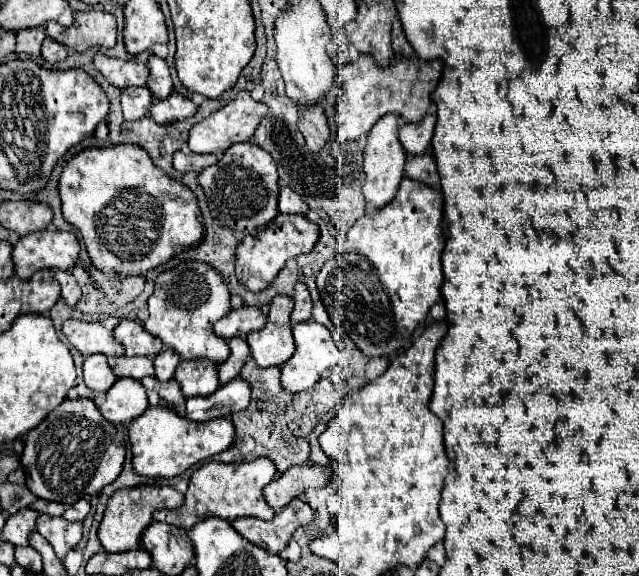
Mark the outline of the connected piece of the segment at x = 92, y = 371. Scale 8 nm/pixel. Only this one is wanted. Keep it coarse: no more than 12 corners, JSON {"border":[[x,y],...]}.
{"border":[[104,354],[86,356],[84,382],[94,392],[108,392],[118,378]]}

